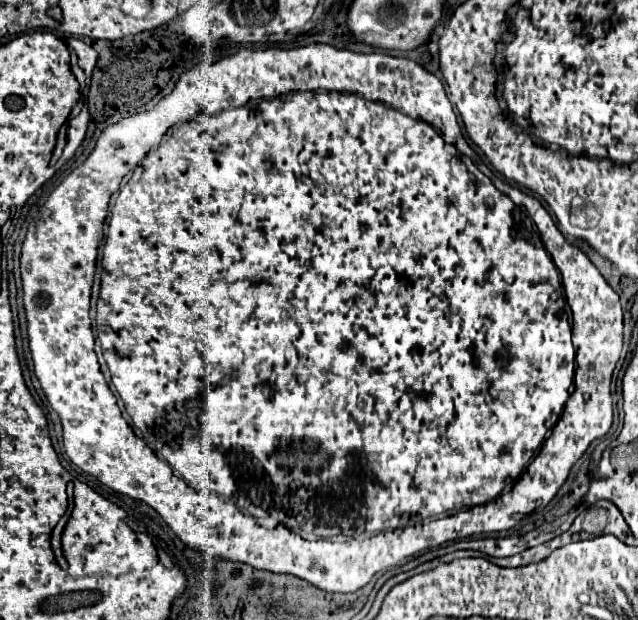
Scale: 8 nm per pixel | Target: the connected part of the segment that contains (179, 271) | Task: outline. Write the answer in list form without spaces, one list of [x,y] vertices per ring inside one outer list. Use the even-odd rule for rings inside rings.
[[[310,44],[310,46],[304,46],[304,48],[292,48],[292,50],[280,50],[280,48],[268,48],[268,50],[240,50],[240,52],[238,52],[238,54],[234,54],[234,55],[231,55],[231,56],[226,56],[226,57],[223,57],[223,58],[222,58],[222,59],[220,59],[220,60],[218,60],[218,61],[217,61],[217,62],[216,62],[216,64],[198,64],[198,66],[194,66],[194,68],[192,68],[192,70],[188,70],[188,72],[184,72],[184,74],[182,74],[182,76],[180,76],[180,80],[178,80],[178,82],[176,82],[176,86],[174,86],[174,90],[172,90],[172,92],[170,92],[170,94],[168,94],[168,96],[166,96],[166,98],[162,98],[162,100],[160,100],[160,102],[158,102],[158,104],[156,104],[156,106],[154,106],[154,108],[152,108],[152,110],[148,110],[148,112],[142,112],[142,114],[134,114],[134,116],[130,116],[130,118],[124,118],[124,120],[120,120],[120,122],[116,122],[116,124],[112,124],[112,126],[108,126],[108,128],[106,128],[106,130],[104,130],[104,132],[102,132],[102,134],[100,134],[100,138],[98,138],[98,142],[96,142],[96,146],[94,146],[94,150],[92,150],[92,154],[90,154],[90,156],[88,156],[88,158],[86,158],[86,162],[84,162],[84,164],[82,164],[82,166],[80,166],[80,168],[76,168],[76,170],[74,170],[74,172],[72,172],[72,174],[70,174],[70,176],[68,176],[68,178],[66,178],[66,180],[64,180],[64,182],[60,182],[60,186],[58,186],[58,188],[56,188],[56,190],[54,190],[54,192],[52,192],[52,194],[50,194],[50,198],[48,198],[48,200],[46,200],[46,204],[44,204],[44,206],[42,206],[42,208],[40,208],[40,214],[38,214],[38,220],[36,220],[36,222],[34,222],[34,224],[32,224],[32,228],[28,228],[28,234],[26,234],[26,240],[24,240],[24,244],[22,244],[22,256],[20,256],[20,270],[22,270],[22,290],[24,290],[24,308],[26,308],[26,318],[28,318],[28,338],[30,338],[30,352],[32,352],[32,360],[34,360],[34,372],[36,372],[36,376],[38,376],[38,380],[40,380],[40,386],[42,386],[42,390],[44,390],[44,394],[46,394],[46,398],[48,398],[48,404],[50,404],[50,406],[52,406],[52,408],[54,408],[54,410],[56,410],[56,412],[58,412],[58,416],[60,416],[60,422],[62,422],[62,428],[64,428],[64,448],[66,448],[66,454],[68,454],[68,458],[70,458],[70,460],[72,460],[72,462],[74,462],[74,464],[76,464],[76,466],[78,466],[78,468],[82,468],[82,470],[84,470],[84,472],[88,472],[88,474],[92,474],[92,476],[96,476],[96,478],[98,478],[98,480],[100,480],[100,482],[102,482],[102,484],[106,484],[106,486],[108,486],[108,488],[112,488],[112,490],[116,490],[116,492],[120,492],[120,494],[126,494],[126,496],[132,496],[132,498],[136,498],[136,500],[142,500],[142,502],[146,502],[146,504],[148,504],[148,506],[152,506],[152,508],[154,508],[154,510],[156,510],[156,512],[158,512],[158,514],[160,514],[160,516],[162,516],[162,518],[164,518],[164,522],[166,522],[166,524],[168,524],[168,526],[170,526],[170,528],[172,528],[172,530],[174,530],[174,532],[176,532],[176,536],[178,536],[178,538],[180,538],[180,540],[182,540],[182,542],[184,542],[184,544],[188,544],[188,546],[192,546],[192,548],[198,548],[198,550],[200,550],[200,552],[204,552],[204,554],[206,554],[206,556],[210,556],[210,558],[214,558],[214,556],[220,556],[220,558],[228,558],[228,560],[234,560],[234,562],[244,562],[244,564],[250,564],[250,566],[254,566],[254,568],[262,568],[262,570],[268,570],[268,572],[280,572],[280,574],[292,574],[292,576],[298,576],[298,578],[304,578],[304,580],[306,580],[306,582],[310,582],[310,584],[314,584],[314,586],[318,586],[318,588],[320,588],[320,590],[326,590],[326,592],[356,592],[356,590],[357,590],[357,592],[359,592],[359,590],[360,590],[360,593],[369,593],[369,592],[370,592],[370,591],[371,591],[371,588],[373,588],[373,587],[372,587],[372,586],[374,586],[374,584],[375,584],[375,582],[376,582],[376,581],[377,581],[377,579],[378,579],[378,578],[379,578],[379,576],[382,576],[382,575],[383,575],[383,574],[384,574],[384,573],[379,573],[379,572],[384,572],[384,570],[388,570],[388,568],[390,568],[390,566],[396,566],[396,564],[400,564],[400,562],[402,562],[402,560],[404,560],[404,558],[408,558],[408,556],[414,556],[414,554],[416,554],[416,552],[422,552],[422,550],[428,550],[428,548],[434,548],[434,546],[442,546],[442,544],[444,544],[444,542],[454,542],[454,540],[460,540],[460,539],[464,539],[464,538],[468,538],[468,537],[470,537],[470,536],[471,536],[471,537],[472,537],[472,536],[474,536],[474,535],[481,535],[481,534],[484,534],[484,533],[485,533],[485,534],[490,534],[490,533],[494,533],[494,532],[500,532],[500,530],[508,530],[508,528],[512,528],[512,526],[514,526],[514,524],[516,524],[516,520],[514,520],[514,516],[524,516],[524,514],[525,514],[525,515],[527,515],[527,514],[530,514],[530,513],[532,513],[532,512],[533,512],[533,511],[535,511],[535,510],[536,510],[536,509],[537,509],[537,508],[538,508],[538,507],[540,507],[540,506],[541,506],[541,507],[545,507],[545,506],[546,506],[546,505],[548,505],[548,504],[549,504],[549,502],[550,502],[550,500],[552,500],[552,498],[554,498],[554,496],[556,496],[556,492],[558,492],[558,490],[560,490],[560,486],[562,486],[562,484],[564,484],[564,480],[566,480],[566,478],[568,478],[568,474],[570,474],[570,468],[572,468],[572,466],[574,466],[574,462],[576,462],[576,460],[578,460],[578,458],[580,458],[580,456],[582,456],[582,454],[584,454],[584,450],[586,450],[586,448],[588,448],[588,446],[590,446],[590,442],[592,442],[592,440],[596,440],[596,438],[600,438],[600,436],[604,436],[604,434],[606,434],[606,432],[608,432],[608,430],[610,430],[610,426],[612,426],[612,398],[610,398],[610,380],[612,380],[612,372],[614,372],[614,366],[616,366],[616,362],[618,362],[618,358],[620,358],[620,350],[622,350],[622,308],[620,308],[620,302],[618,302],[618,294],[616,294],[616,292],[614,292],[614,290],[612,290],[612,288],[610,288],[610,286],[608,286],[608,282],[606,282],[606,280],[604,280],[604,278],[602,278],[602,274],[600,274],[600,272],[598,272],[598,268],[596,268],[596,266],[594,266],[594,264],[592,264],[592,262],[590,262],[590,260],[588,260],[588,256],[586,256],[586,254],[584,254],[584,252],[582,252],[582,250],[578,250],[578,248],[576,248],[576,246],[572,246],[572,244],[568,244],[568,242],[566,242],[566,238],[564,238],[564,236],[562,236],[562,232],[560,232],[560,230],[558,230],[558,228],[556,228],[556,224],[554,224],[554,220],[552,220],[552,218],[550,218],[550,214],[548,214],[548,212],[546,212],[546,210],[544,210],[544,206],[542,206],[542,204],[540,204],[540,202],[538,202],[538,200],[536,200],[536,198],[534,198],[534,196],[528,196],[528,194],[524,194],[524,192],[522,192],[522,190],[518,190],[518,188],[514,188],[514,186],[510,186],[510,184],[506,184],[506,182],[504,182],[504,180],[500,180],[500,178],[494,178],[494,180],[496,180],[496,188],[498,188],[498,190],[500,190],[500,192],[498,192],[498,190],[496,190],[496,188],[494,188],[494,184],[492,184],[492,182],[490,182],[490,178],[488,178],[488,176],[484,176],[484,174],[482,174],[482,172],[480,172],[480,170],[478,170],[478,168],[476,168],[476,166],[474,166],[474,162],[472,162],[472,160],[470,160],[470,158],[471,158],[471,159],[473,159],[473,158],[474,158],[474,156],[475,156],[475,155],[476,155],[476,154],[475,154],[475,152],[474,152],[474,151],[473,151],[473,150],[472,150],[472,148],[471,148],[471,147],[470,147],[470,146],[469,146],[469,144],[468,144],[468,143],[467,143],[467,142],[466,142],[466,140],[465,140],[465,139],[464,139],[464,137],[463,137],[463,135],[462,135],[462,132],[460,132],[460,130],[458,130],[458,120],[456,120],[456,114],[454,114],[454,110],[452,110],[452,104],[450,104],[450,100],[448,100],[448,96],[446,96],[446,92],[444,92],[444,86],[442,86],[442,82],[440,82],[440,80],[438,80],[438,78],[436,78],[436,76],[434,76],[434,74],[432,74],[432,72],[428,72],[428,70],[424,70],[424,68],[422,68],[422,66],[420,66],[420,64],[416,64],[416,62],[415,62],[415,61],[414,61],[414,60],[410,60],[410,59],[408,59],[408,58],[398,58],[398,56],[388,56],[388,54],[380,54],[380,52],[376,52],[376,54],[358,54],[358,52],[350,52],[350,50],[338,50],[338,48],[334,48],[334,46],[328,46],[328,44]],[[300,90],[310,90],[310,92],[314,92],[314,90],[326,90],[326,92],[334,92],[334,90],[336,90],[336,92],[350,92],[350,94],[324,94],[324,92],[322,92],[322,94],[290,94],[290,92],[300,92]],[[116,190],[117,190],[117,191],[119,191],[119,194],[118,194],[118,197],[117,197],[117,199],[116,199],[116,202],[115,202],[115,204],[114,204],[114,206],[113,206],[113,207],[112,207],[112,210],[111,210],[111,211],[110,211],[110,212],[109,212],[109,210],[108,210],[108,204],[110,204],[110,196],[112,196],[112,194],[114,194],[114,192],[116,192]],[[516,204],[520,204],[520,206],[522,206],[522,208],[524,208],[524,210],[526,210],[526,212],[528,212],[528,216],[530,216],[530,218],[532,218],[532,220],[534,220],[534,222],[536,222],[536,226],[538,226],[538,230],[540,230],[540,234],[538,234],[538,232],[536,232],[536,230],[534,230],[534,226],[532,226],[532,220],[530,220],[530,218],[528,218],[528,216],[526,216],[526,222],[524,222],[524,210],[520,210],[520,206],[516,206]],[[102,238],[104,238],[104,252],[102,252],[102,290],[100,290],[100,300],[98,300],[98,314],[96,314],[96,320],[98,320],[98,338],[100,338],[100,344],[102,344],[102,350],[104,350],[104,360],[106,360],[106,362],[108,362],[108,368],[110,368],[110,374],[112,374],[112,382],[114,382],[114,386],[116,386],[116,390],[118,390],[118,394],[120,394],[120,398],[122,398],[122,402],[124,402],[124,408],[126,408],[126,412],[128,412],[128,416],[130,416],[130,420],[132,420],[132,422],[134,422],[134,426],[136,426],[136,428],[138,428],[138,430],[140,430],[140,432],[142,432],[142,436],[144,436],[144,440],[146,440],[146,442],[148,442],[148,444],[150,444],[150,446],[152,446],[152,448],[154,448],[154,450],[156,450],[156,452],[158,452],[158,454],[162,454],[162,458],[164,458],[164,460],[166,460],[166,462],[168,462],[168,464],[170,464],[170,466],[172,466],[172,468],[174,468],[174,470],[176,470],[176,472],[178,472],[178,474],[180,474],[180,476],[182,476],[182,478],[184,478],[184,480],[186,480],[186,482],[188,482],[188,484],[190,484],[190,486],[188,486],[188,484],[186,484],[186,482],[184,482],[184,480],[182,480],[182,478],[180,478],[180,476],[174,476],[174,470],[172,470],[172,468],[170,468],[170,466],[168,466],[168,464],[166,464],[166,462],[164,462],[164,460],[162,460],[162,458],[158,458],[158,456],[156,456],[156,452],[154,452],[154,450],[152,450],[152,448],[150,448],[150,446],[148,446],[148,444],[146,444],[146,442],[144,442],[144,440],[142,440],[142,438],[138,438],[138,436],[136,436],[136,434],[134,434],[134,430],[132,430],[132,428],[130,428],[130,424],[128,424],[128,422],[126,422],[126,420],[124,420],[124,416],[122,416],[122,410],[120,410],[120,408],[118,408],[118,402],[116,402],[116,396],[114,396],[114,394],[112,394],[112,392],[110,392],[110,386],[108,386],[108,382],[106,382],[106,380],[104,380],[104,376],[102,376],[102,372],[100,372],[100,364],[98,364],[98,356],[96,356],[96,352],[94,352],[94,334],[92,334],[92,322],[90,322],[90,296],[92,296],[92,284],[94,284],[94,274],[96,274],[96,258],[98,258],[98,246],[100,246],[100,240],[102,240]],[[178,292],[182,292],[182,294],[184,294],[184,304],[180,304],[180,298],[176,298],[176,296],[180,296],[180,294],[178,294]],[[564,294],[566,294],[566,300],[568,300],[568,306],[570,306],[570,310],[572,310],[572,318],[574,318],[574,324],[572,324],[572,330],[570,330],[570,324],[568,324],[568,316],[566,316],[566,300],[564,300]],[[573,377],[574,377],[574,386],[576,386],[576,388],[574,388],[574,392],[572,392],[572,394],[570,394],[570,398],[568,398],[568,388],[570,388],[570,384],[572,384],[572,381],[573,381]],[[550,428],[552,428],[552,434],[550,434],[550,438],[548,438],[548,440],[546,440],[546,442],[544,442],[544,444],[542,444],[542,440],[544,440],[544,436],[546,436],[546,432],[548,432],[548,430],[550,430]],[[512,484],[514,484],[514,488],[512,488],[512,490],[510,490],[510,492],[506,492],[506,494],[502,494],[502,496],[500,496],[500,498],[498,498],[498,502],[494,502],[494,504],[486,504],[486,502],[490,502],[490,500],[492,500],[492,498],[496,498],[496,496],[498,496],[498,494],[500,494],[500,492],[502,492],[502,490],[506,490],[506,488],[510,488],[510,486],[512,486]],[[456,510],[460,510],[460,512],[458,512],[458,514],[454,514],[454,516],[446,516],[446,518],[440,518],[440,520],[434,520],[434,522],[428,522],[428,523],[423,523],[423,524],[422,524],[422,526],[410,526],[410,524],[418,524],[418,522],[422,522],[422,520],[424,520],[424,518],[430,518],[430,516],[438,516],[438,514],[446,514],[446,512],[456,512]],[[340,524],[352,524],[352,526],[351,526],[351,527],[350,527],[350,528],[348,528],[348,529],[345,529],[345,530],[344,530],[344,529],[342,529],[342,526],[340,526]]]

